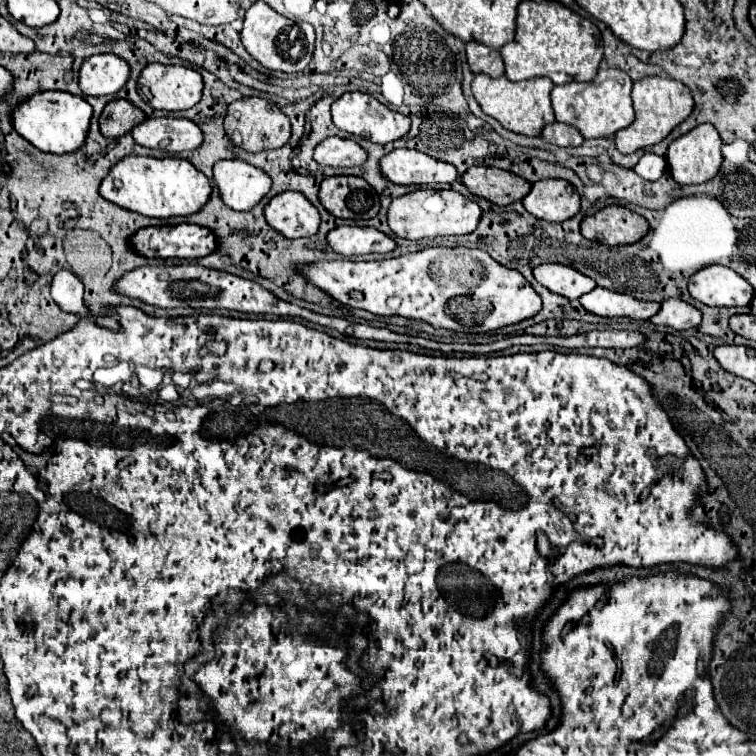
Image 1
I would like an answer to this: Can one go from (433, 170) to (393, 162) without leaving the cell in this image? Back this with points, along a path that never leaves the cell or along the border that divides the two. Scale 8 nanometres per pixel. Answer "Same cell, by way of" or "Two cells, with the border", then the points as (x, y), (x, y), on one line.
Same cell, by way of (413, 167)

